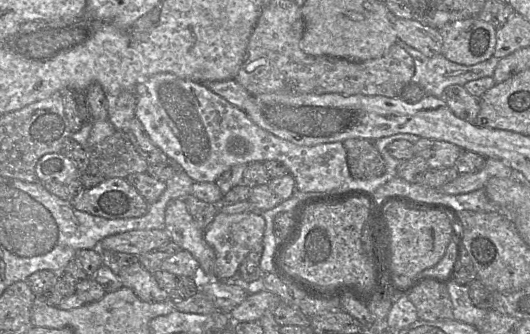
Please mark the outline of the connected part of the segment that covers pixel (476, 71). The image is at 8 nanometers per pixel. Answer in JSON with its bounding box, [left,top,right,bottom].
[396,41,499,98]

